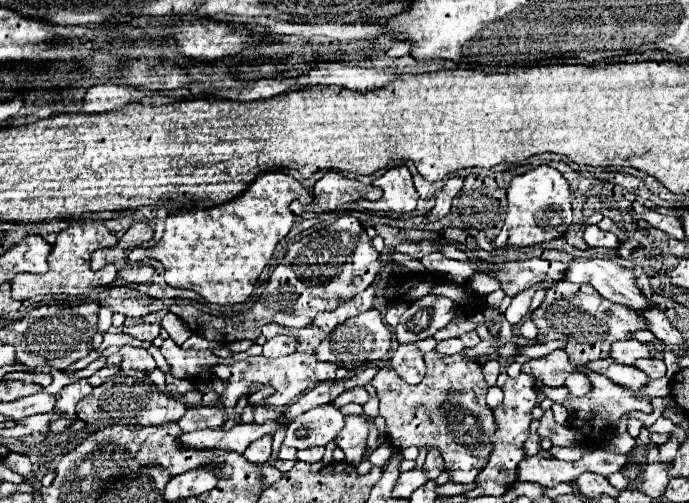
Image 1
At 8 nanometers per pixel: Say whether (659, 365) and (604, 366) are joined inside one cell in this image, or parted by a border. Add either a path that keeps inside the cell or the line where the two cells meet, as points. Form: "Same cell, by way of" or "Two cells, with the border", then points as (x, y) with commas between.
Two cells, with the border (633, 366), (636, 366), (637, 368), (639, 368), (640, 371), (645, 372), (645, 374), (650, 379)

